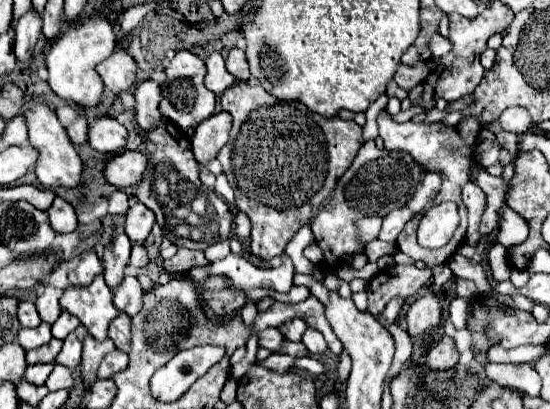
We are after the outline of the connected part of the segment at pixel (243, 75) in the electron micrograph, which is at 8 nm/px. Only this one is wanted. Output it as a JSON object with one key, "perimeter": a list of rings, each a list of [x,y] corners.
{"perimeter":[[[230,49],[228,57],[226,57],[226,69],[238,79],[238,81],[246,81],[250,77],[250,71],[248,71],[248,61],[244,57],[244,51],[242,49]]]}

